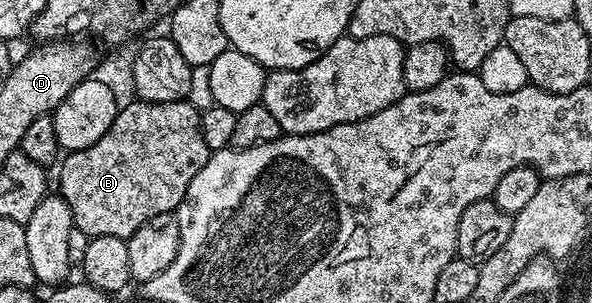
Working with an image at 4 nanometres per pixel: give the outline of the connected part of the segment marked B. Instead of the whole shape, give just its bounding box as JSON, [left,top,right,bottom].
[58,100,212,238]

